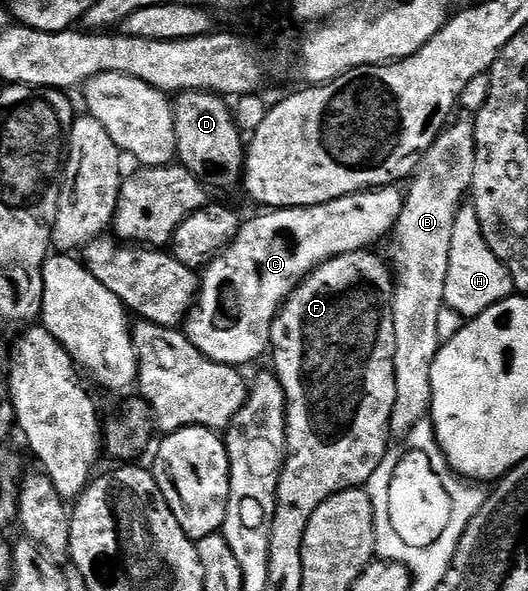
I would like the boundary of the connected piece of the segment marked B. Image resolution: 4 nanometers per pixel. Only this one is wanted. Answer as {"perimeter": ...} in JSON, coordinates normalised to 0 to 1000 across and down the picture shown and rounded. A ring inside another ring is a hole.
{"perimeter":[[[886,203],[847,213],[794,272],[767,328],[761,362],[750,374],[754,479],[748,477],[741,508],[748,557],[748,685],[737,726],[744,741],[765,743],[816,694],[820,614],[837,582],[830,536],[845,519],[852,415],[873,340],[892,325],[902,274],[900,210]]]}

